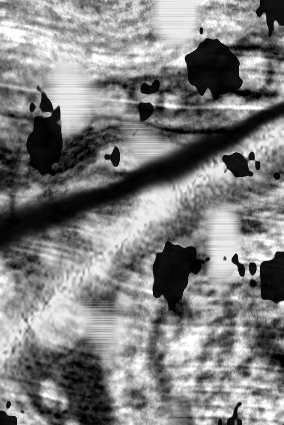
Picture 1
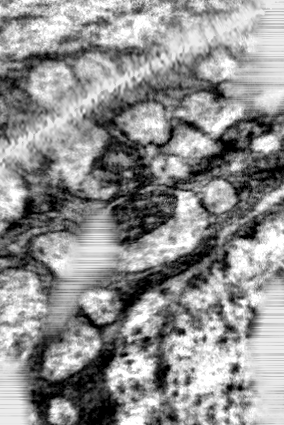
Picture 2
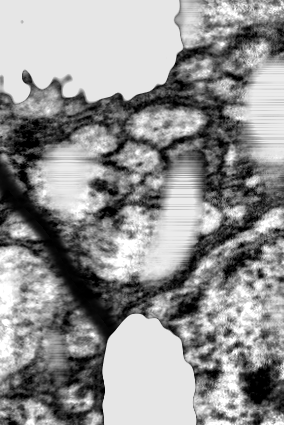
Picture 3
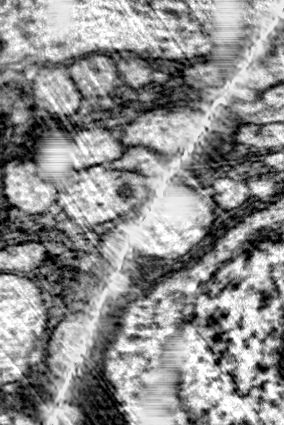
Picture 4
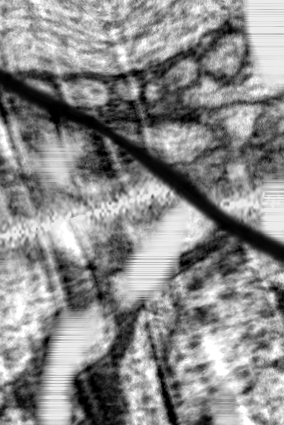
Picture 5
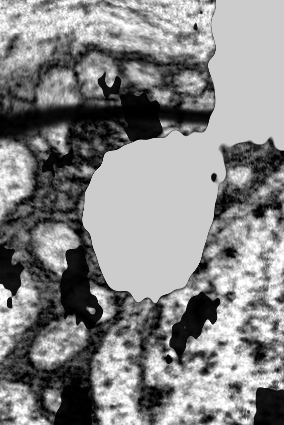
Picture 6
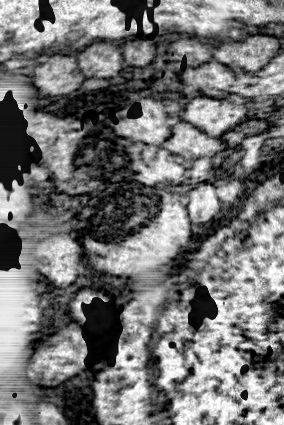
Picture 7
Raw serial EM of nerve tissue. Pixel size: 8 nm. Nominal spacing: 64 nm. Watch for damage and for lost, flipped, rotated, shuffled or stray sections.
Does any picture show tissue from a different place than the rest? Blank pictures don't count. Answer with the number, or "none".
none

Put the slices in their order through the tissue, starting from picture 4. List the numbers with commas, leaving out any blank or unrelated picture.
4, 3, 1, 5, 2, 7, 6

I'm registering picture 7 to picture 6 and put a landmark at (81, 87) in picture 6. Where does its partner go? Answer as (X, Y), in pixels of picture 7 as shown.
(83, 69)

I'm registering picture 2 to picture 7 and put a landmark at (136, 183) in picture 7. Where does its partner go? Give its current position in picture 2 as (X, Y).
(149, 186)

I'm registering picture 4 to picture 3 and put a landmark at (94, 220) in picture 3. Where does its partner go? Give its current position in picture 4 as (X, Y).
(108, 223)

